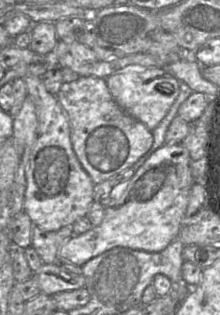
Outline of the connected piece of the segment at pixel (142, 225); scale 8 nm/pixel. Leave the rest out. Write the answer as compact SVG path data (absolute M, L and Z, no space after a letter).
M164 144L136 171L121 197L105 208L102 222L81 235L71 237L59 249L57 258L83 266L90 259L116 247L145 252L164 250L179 236L193 184L187 150L182 144Z

